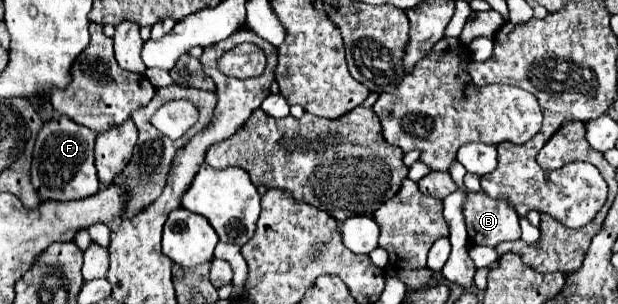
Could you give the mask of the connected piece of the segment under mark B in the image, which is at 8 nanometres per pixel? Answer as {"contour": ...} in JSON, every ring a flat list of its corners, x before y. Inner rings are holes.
{"contour":[[482,191,468,193,464,217,468,237,476,245,496,247,502,241,520,239,520,223,516,211,506,201,490,199]]}

